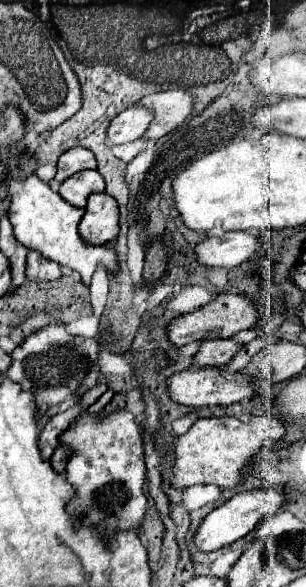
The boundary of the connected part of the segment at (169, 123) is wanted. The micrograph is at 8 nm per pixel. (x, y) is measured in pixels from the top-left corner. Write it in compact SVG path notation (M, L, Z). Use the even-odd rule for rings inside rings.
M167 90L167 92L149 94L135 104L149 108L153 112L149 132L145 132L143 138L157 140L167 136L169 132L173 132L177 126L185 122L185 118L191 114L193 98L185 90Z

